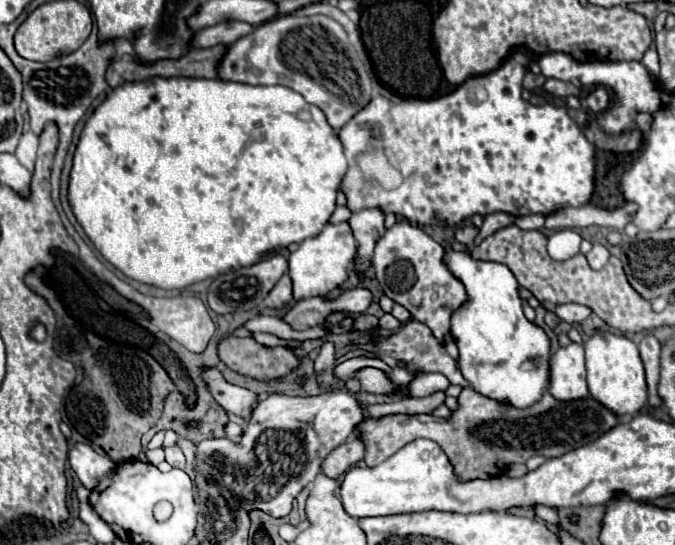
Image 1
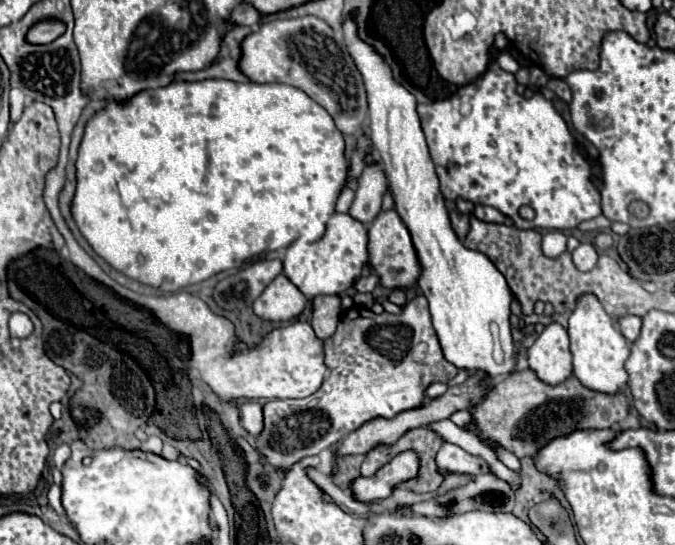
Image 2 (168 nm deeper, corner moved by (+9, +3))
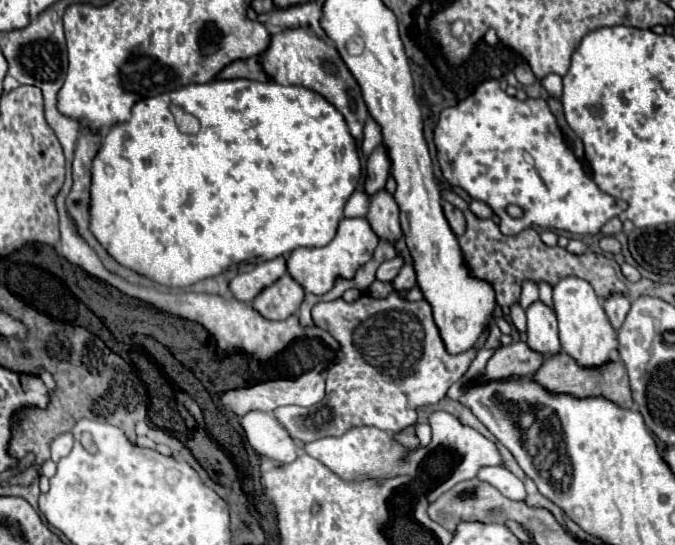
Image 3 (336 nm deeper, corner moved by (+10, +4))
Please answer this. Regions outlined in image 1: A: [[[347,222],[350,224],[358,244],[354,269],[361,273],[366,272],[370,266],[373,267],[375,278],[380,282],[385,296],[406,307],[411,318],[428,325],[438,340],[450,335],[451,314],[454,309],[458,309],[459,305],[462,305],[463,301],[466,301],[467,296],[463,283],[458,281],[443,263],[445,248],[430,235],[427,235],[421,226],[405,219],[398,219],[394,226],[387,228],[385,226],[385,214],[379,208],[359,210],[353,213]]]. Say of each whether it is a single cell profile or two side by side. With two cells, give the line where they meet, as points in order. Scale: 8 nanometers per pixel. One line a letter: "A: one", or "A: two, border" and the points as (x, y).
A: two, border (386, 227), (373, 248), (370, 258), (371, 265)

